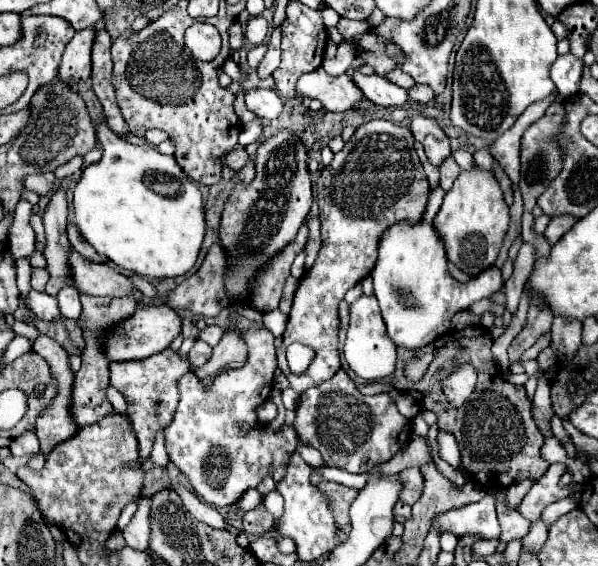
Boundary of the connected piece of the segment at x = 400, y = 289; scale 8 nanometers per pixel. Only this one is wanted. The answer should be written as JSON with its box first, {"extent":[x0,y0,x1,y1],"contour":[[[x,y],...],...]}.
{"extent":[372,224,502,350],"contour":[[[398,224],[388,228],[380,240],[378,262],[372,270],[374,296],[380,304],[382,318],[388,326],[388,336],[394,344],[408,350],[418,350],[450,332],[450,318],[466,310],[472,302],[488,298],[502,288],[502,276],[496,266],[486,268],[472,282],[458,282],[448,274],[444,246],[432,224]]]}

